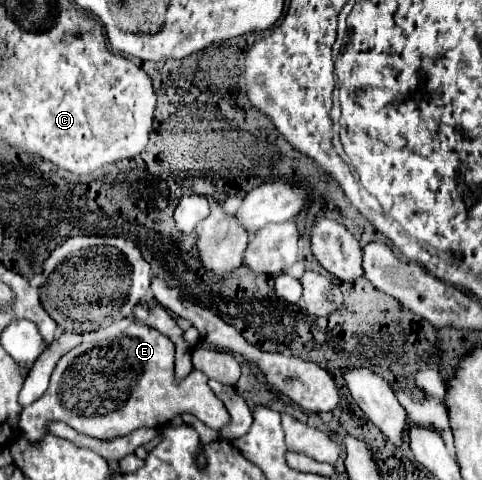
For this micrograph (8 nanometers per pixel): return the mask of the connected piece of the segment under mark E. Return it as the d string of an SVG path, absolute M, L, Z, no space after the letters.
M130 324L116 338L82 342L64 354L52 372L48 390L24 408L20 428L28 440L38 440L46 434L48 422L62 420L86 436L114 440L142 426L162 428L172 416L190 412L206 426L220 430L230 424L230 414L206 382L206 374L198 370L176 382L174 342L146 324Z

